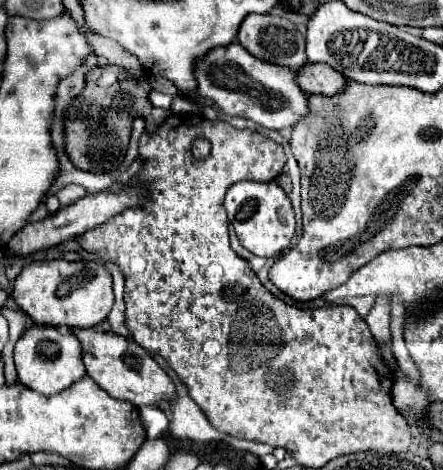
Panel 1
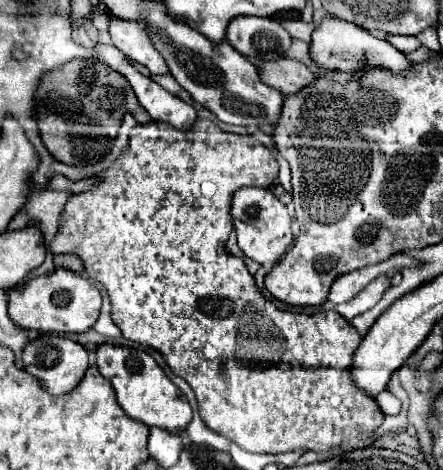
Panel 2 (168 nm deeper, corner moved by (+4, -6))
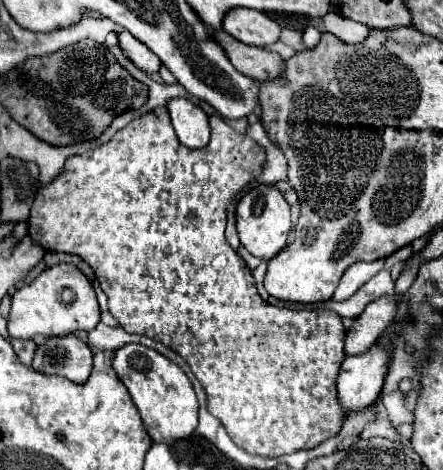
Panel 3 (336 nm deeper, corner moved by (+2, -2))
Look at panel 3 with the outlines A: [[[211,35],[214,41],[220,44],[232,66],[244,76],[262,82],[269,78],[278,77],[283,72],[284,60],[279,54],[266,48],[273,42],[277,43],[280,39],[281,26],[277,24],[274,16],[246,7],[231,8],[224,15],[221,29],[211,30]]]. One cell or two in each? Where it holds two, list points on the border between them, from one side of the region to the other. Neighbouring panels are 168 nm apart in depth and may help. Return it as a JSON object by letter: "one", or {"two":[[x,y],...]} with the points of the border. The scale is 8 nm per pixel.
{"A":{"two":[[221,29],[244,43],[265,47]]}}

